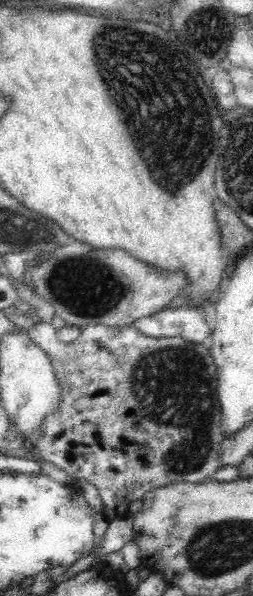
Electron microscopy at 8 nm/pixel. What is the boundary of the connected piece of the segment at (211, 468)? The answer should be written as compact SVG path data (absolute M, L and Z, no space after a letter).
M37 321L27 327L27 336L51 360L63 388L60 409L55 414L58 422L45 424L34 452L75 480L84 478L94 484L109 523L123 520L130 513L131 502L153 489L177 481L202 483L223 468L221 454L226 435L222 433L218 373L207 347L181 338L147 337L132 324L85 326L72 345L59 340L58 330L51 323Z

